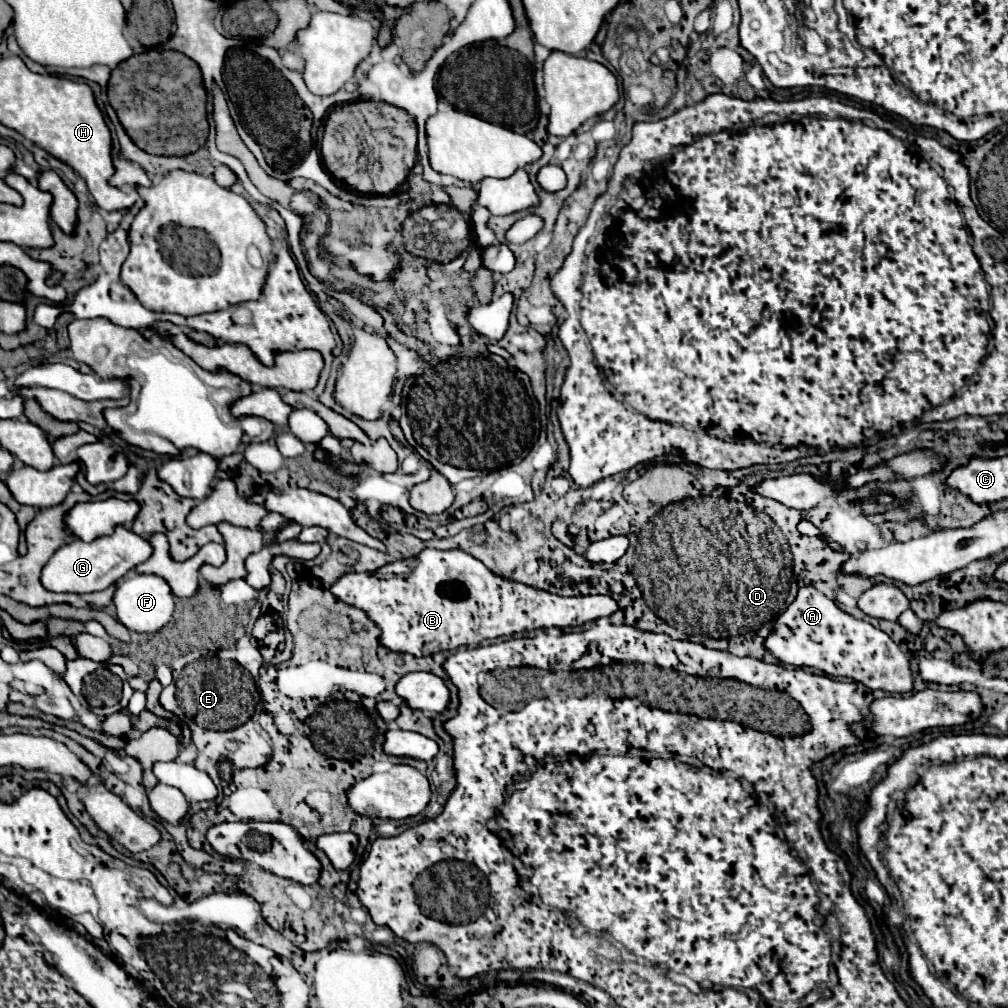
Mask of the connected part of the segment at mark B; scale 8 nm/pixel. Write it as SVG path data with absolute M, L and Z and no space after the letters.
M424 548L418 558L398 560L378 568L376 572L360 572L342 576L334 586L332 594L344 604L356 606L380 628L380 644L394 652L408 652L412 656L430 656L436 652L452 652L460 646L478 644L488 638L512 636L524 630L538 628L568 628L582 626L584 622L610 616L618 610L618 604L610 596L570 596L562 598L514 580L494 576L480 560L462 550L434 550Z

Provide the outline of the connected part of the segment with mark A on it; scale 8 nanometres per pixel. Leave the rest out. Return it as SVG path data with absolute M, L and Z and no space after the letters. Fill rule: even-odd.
M814 586L798 590L794 602L778 616L764 646L784 664L818 668L828 676L850 678L870 690L884 690L890 694L906 694L914 690L908 656L904 656L882 630L842 612Z

